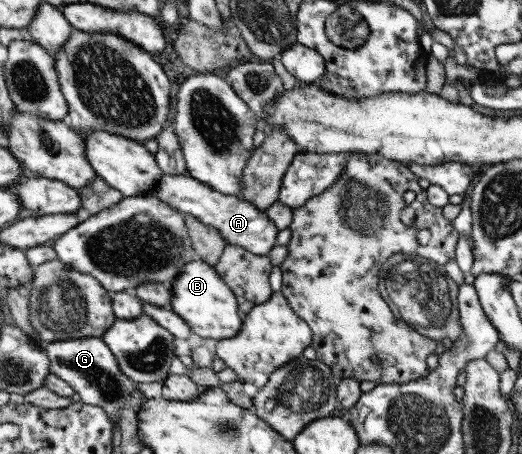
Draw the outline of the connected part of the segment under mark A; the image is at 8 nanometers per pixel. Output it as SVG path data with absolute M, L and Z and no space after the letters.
M162 174L152 194L178 213L192 216L202 224L216 228L227 244L234 244L234 247L264 256L275 245L278 230L266 217L264 210L260 211L252 203L238 197L220 194L189 175Z

